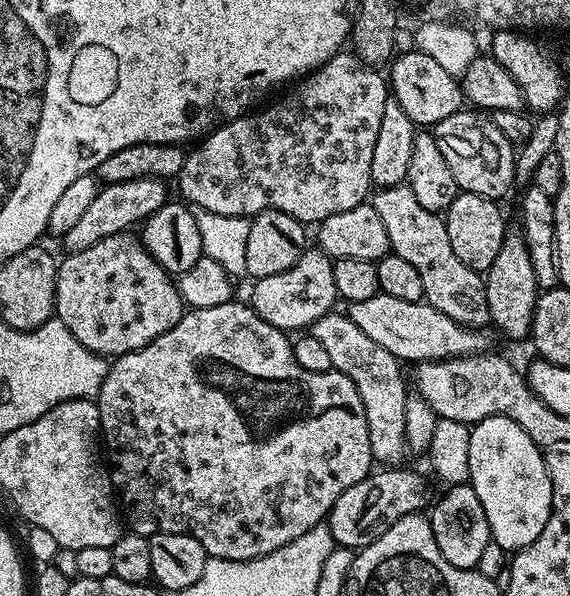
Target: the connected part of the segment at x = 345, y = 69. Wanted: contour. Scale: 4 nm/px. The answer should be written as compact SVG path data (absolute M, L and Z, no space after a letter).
M339 52L333 58L329 58L324 65L319 66L317 70L312 70L305 75L295 85L299 86L295 90L288 91L279 102L274 102L271 106L264 107L263 110L255 109L241 118L223 121L221 126L211 130L193 147L194 151L191 149L187 153L184 168L178 173L176 179L178 190L183 194L181 197L191 207L199 206L208 212L229 218L253 219L254 215L259 214L262 210L279 210L285 214L291 214L297 222L303 224L317 224L328 220L328 216L336 216L336 212L348 212L348 208L363 205L372 190L370 180L372 176L372 148L376 148L376 132L380 132L380 116L384 116L384 104L388 100L387 79L383 75L381 78L378 74L381 73L375 67L363 66L353 53Z

